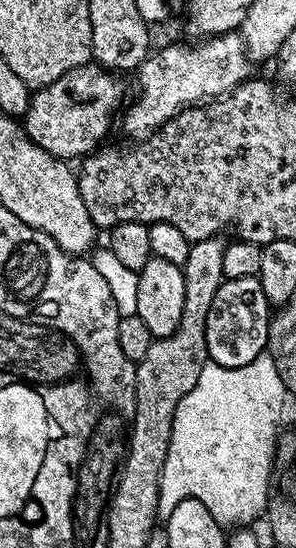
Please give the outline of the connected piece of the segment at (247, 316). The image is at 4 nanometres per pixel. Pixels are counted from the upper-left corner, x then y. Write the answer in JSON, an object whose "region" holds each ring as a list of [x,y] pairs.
{"region":[[[252,278],[223,279],[216,298],[212,298],[212,310],[208,310],[206,323],[206,355],[213,363],[225,368],[248,366],[252,358],[263,355],[270,343],[272,305],[266,299],[262,283]]]}

